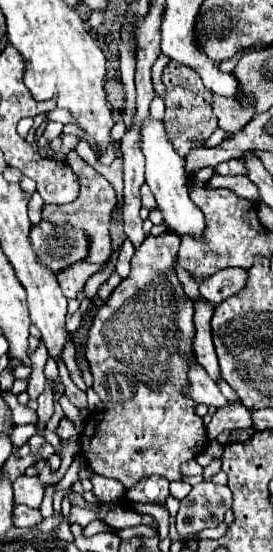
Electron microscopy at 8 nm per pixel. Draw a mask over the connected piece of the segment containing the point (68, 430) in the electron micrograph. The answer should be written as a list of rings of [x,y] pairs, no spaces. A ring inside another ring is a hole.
[[[62,418],[60,424],[58,424],[58,428],[56,428],[56,434],[58,434],[62,440],[66,440],[66,438],[70,438],[70,436],[76,436],[76,434],[78,434],[78,428],[76,428],[68,418]]]

